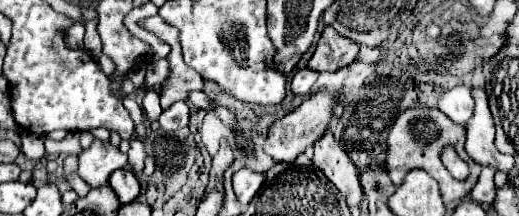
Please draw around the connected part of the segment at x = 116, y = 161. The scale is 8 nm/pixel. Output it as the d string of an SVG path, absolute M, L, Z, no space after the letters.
M93 140L93 144L79 154L79 176L91 186L105 186L111 172L127 166L127 154L117 146L103 140Z

